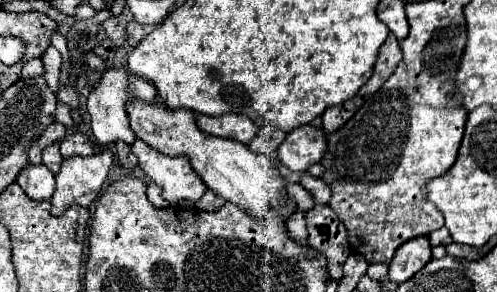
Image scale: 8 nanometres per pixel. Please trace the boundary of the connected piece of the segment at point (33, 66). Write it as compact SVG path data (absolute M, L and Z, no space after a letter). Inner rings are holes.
M30 59L22 71L20 71L20 79L26 79L26 77L38 77L44 73L44 63L42 59Z

